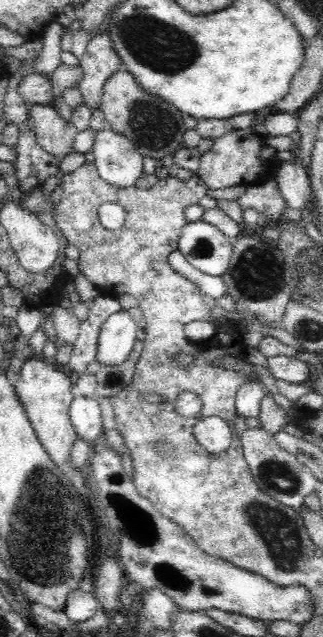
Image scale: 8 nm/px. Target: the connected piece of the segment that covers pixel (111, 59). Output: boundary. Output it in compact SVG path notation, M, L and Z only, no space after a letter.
M102 26L87 43L86 52L79 60L79 65L83 71L83 78L77 89L83 97L83 103L93 112L94 109L100 108L104 83L108 77L123 67L116 52L113 51L106 27Z

